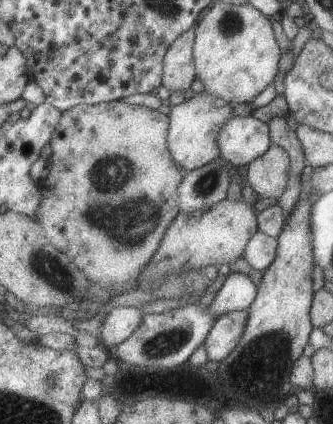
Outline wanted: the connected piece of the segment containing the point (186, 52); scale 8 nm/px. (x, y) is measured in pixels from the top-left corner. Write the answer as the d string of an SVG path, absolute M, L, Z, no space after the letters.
M195 26L182 32L167 49L163 57L160 86L171 93L184 93L195 79L191 49L195 38Z

